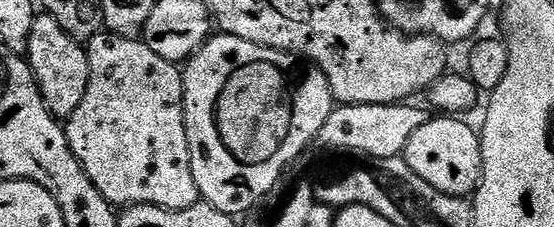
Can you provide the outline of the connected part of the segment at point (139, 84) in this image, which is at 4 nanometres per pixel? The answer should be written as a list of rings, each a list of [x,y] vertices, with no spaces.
[[[98,33],[86,42],[89,59],[89,83],[77,111],[66,118],[65,128],[73,155],[93,179],[97,191],[110,205],[156,205],[162,209],[184,209],[200,204],[199,188],[193,179],[189,139],[183,118],[183,75],[174,61],[166,61],[146,41]]]

